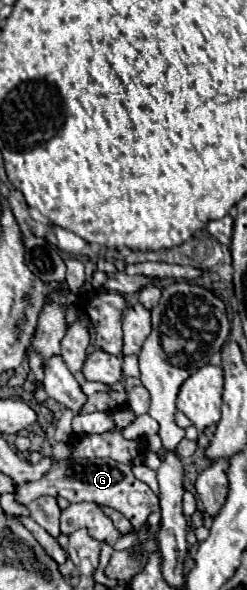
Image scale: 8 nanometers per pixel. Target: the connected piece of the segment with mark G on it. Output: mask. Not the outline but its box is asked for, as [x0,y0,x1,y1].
[16,459,158,529]

